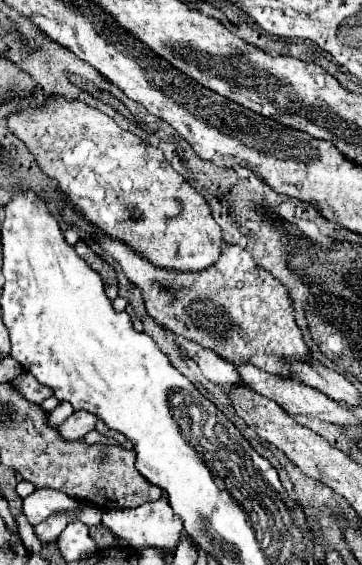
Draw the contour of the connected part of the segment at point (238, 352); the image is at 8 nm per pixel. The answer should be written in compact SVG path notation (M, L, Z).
M64 209L62 215L100 241L104 251L122 265L126 277L142 289L146 311L160 327L212 349L224 361L234 365L252 363L258 369L286 379L296 379L294 363L312 363L312 353L296 325L294 305L288 291L270 271L260 267L246 249L224 245L214 267L208 267L202 273L176 273L142 259L128 245L104 235L98 227L80 219L72 209Z

